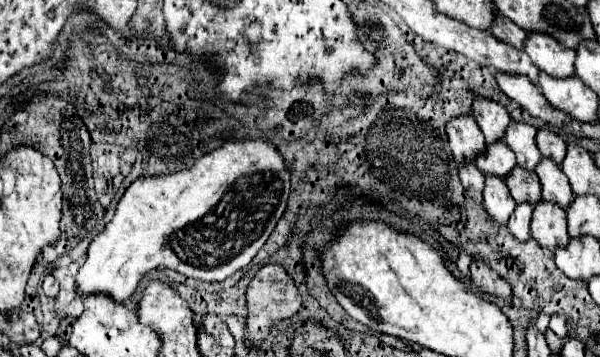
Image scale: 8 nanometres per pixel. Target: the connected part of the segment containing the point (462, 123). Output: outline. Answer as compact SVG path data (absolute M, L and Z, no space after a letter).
M469 115L453 117L453 121L445 125L445 131L449 137L449 147L457 163L475 161L475 157L483 153L485 139L481 129L477 129L477 123L473 121L473 117Z

